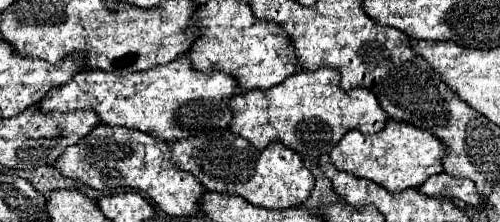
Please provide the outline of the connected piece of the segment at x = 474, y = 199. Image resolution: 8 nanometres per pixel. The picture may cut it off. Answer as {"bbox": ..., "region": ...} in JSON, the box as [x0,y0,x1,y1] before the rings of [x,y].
{"bbox":[418,172,482,206],"region":[[[444,172],[430,176],[430,180],[424,182],[418,188],[418,192],[432,196],[432,198],[458,198],[458,200],[462,200],[466,204],[474,204],[474,206],[478,206],[482,202],[472,180],[452,178],[450,174],[444,174]]]}

